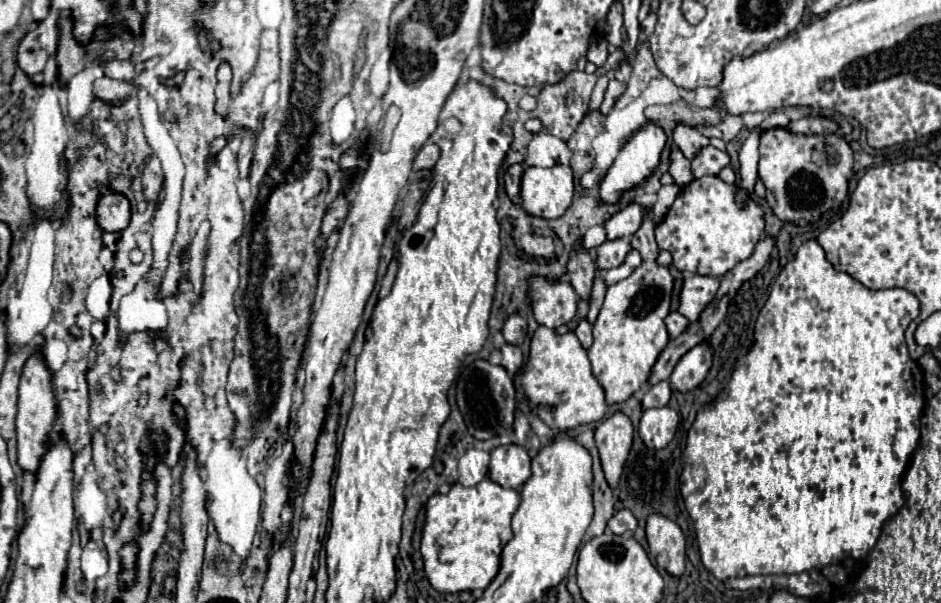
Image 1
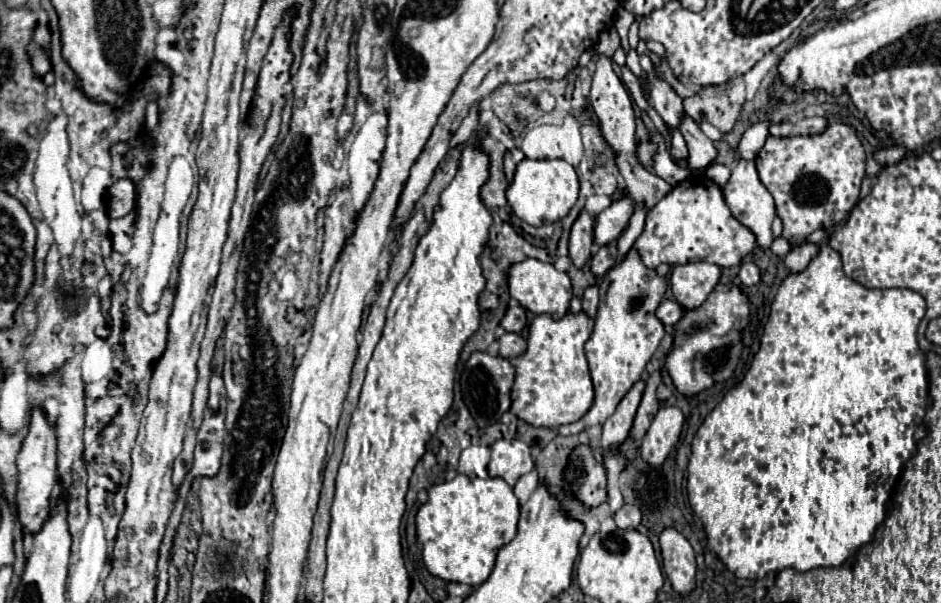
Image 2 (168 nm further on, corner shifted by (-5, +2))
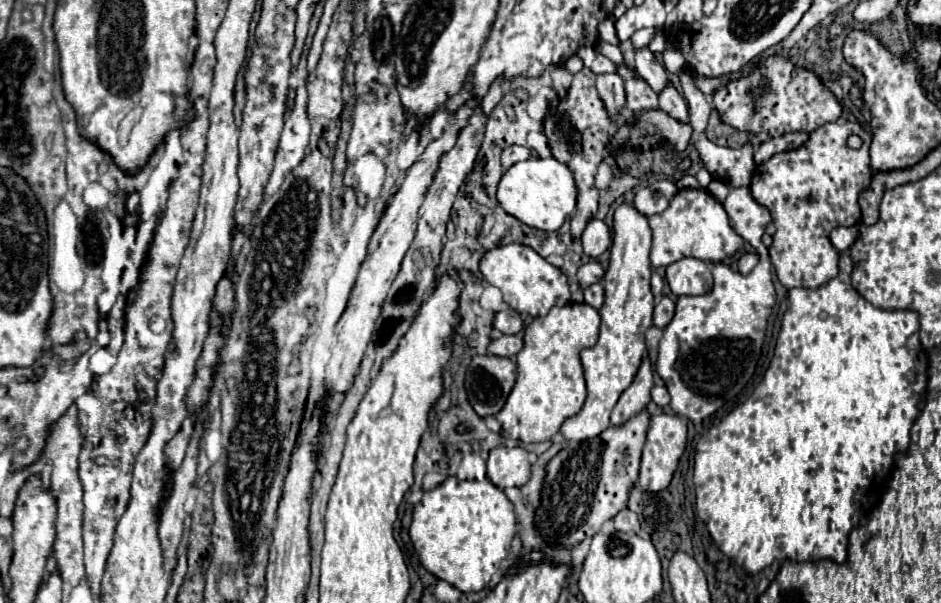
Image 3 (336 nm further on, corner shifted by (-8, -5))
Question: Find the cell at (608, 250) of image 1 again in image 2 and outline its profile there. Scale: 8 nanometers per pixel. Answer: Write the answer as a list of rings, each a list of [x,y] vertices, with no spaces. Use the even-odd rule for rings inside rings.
[[[599,247],[591,259],[591,273],[595,277],[605,275],[607,269],[613,267],[613,259],[617,259],[617,247]]]

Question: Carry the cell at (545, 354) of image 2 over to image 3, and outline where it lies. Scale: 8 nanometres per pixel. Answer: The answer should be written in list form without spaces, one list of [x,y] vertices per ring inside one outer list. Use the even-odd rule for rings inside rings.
[[[570,302],[568,306],[562,306],[562,308],[552,308],[546,316],[534,318],[532,324],[526,326],[526,330],[524,330],[524,350],[520,350],[518,360],[516,360],[518,378],[516,378],[516,384],[514,384],[510,396],[508,396],[512,400],[508,400],[504,410],[500,410],[500,414],[496,414],[498,422],[504,428],[504,434],[508,438],[520,440],[524,444],[550,440],[560,430],[564,420],[576,416],[582,410],[582,406],[586,402],[586,380],[584,380],[580,350],[596,344],[598,330],[600,330],[598,310],[594,310],[588,304],[576,304],[576,302]]]

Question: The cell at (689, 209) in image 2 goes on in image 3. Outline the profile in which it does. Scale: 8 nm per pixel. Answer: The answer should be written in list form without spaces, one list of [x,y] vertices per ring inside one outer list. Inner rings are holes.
[[[684,188],[672,198],[662,214],[650,216],[652,250],[650,262],[654,268],[666,268],[682,258],[696,258],[704,262],[724,262],[738,252],[744,252],[744,240],[730,224],[722,204],[704,188]]]

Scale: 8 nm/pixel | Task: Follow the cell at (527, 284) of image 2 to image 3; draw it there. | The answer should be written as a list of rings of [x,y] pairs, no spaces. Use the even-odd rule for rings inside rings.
[[[508,244],[490,250],[480,260],[480,272],[484,274],[486,282],[502,290],[504,302],[508,302],[508,306],[516,312],[526,312],[530,316],[546,316],[550,308],[566,306],[570,302],[570,288],[566,276],[528,246]]]

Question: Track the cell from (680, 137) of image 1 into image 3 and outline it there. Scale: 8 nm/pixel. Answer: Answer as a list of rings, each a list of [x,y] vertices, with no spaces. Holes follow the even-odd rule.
[[[648,48],[636,52],[636,70],[656,94],[660,94],[668,86],[666,68],[656,60],[656,56]]]

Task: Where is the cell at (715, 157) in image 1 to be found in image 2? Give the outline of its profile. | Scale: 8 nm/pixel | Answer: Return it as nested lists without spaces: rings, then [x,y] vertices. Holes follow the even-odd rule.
[[[685,113],[681,117],[681,133],[689,147],[689,169],[707,169],[707,165],[717,157],[717,149],[713,147],[713,141],[703,135],[699,125]]]

